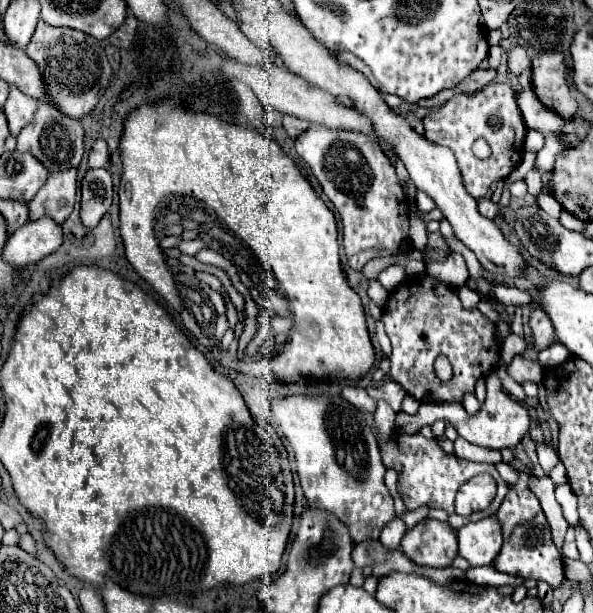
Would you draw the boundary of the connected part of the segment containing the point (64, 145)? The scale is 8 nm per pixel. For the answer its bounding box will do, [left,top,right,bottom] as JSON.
[17,103,85,173]

